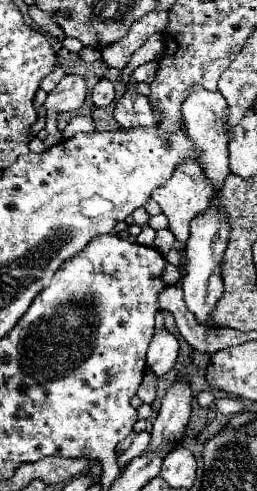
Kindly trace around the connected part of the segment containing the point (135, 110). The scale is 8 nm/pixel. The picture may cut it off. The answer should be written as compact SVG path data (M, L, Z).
M130 73L130 87L126 89L124 97L114 107L114 119L124 129L130 129L130 127L136 127L136 125L150 127L156 121L156 115L150 109L148 99L136 91L136 81L134 81L132 73Z

